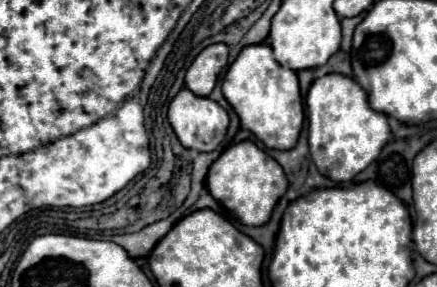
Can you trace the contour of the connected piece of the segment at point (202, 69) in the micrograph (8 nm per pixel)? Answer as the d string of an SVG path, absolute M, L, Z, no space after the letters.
M223 43L205 47L187 69L185 87L199 97L207 97L213 91L219 73L227 67L227 57L229 49Z

